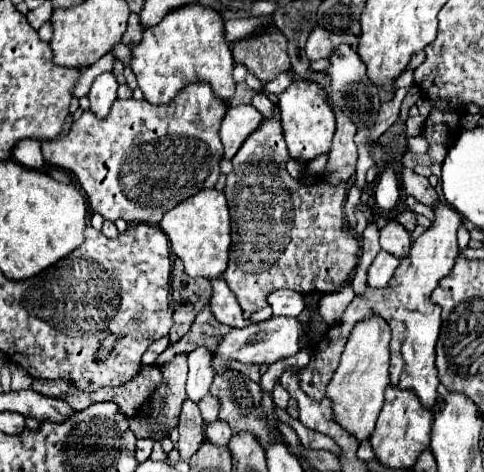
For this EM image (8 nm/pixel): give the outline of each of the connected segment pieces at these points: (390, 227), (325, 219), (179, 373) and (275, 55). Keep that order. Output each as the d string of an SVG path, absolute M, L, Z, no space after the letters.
M390 219L380 229L380 245L382 245L382 249L396 255L396 257L406 257L408 249L410 249L410 243L412 243L410 233L396 219Z
M274 105L274 115L262 119L260 129L252 133L232 159L232 173L228 175L224 195L230 205L232 217L232 247L230 247L230 261L228 269L224 271L224 281L236 293L236 299L244 311L258 311L268 305L268 293L276 289L296 289L300 293L320 291L332 293L348 283L352 273L356 271L358 257L360 257L360 239L354 231L346 225L346 183L332 185L330 181L314 181L314 185L304 183L302 179L292 179L286 163L290 159L280 109Z
M178 353L170 363L160 367L164 375L164 385L150 397L150 401L144 405L142 413L130 419L130 429L136 433L136 437L152 437L152 439L162 439L166 437L176 425L178 425L178 415L182 409L182 403L186 399L186 373L188 373L188 355Z
M266 25L260 33L232 43L232 55L236 63L244 63L262 83L290 69L286 37L274 25Z

